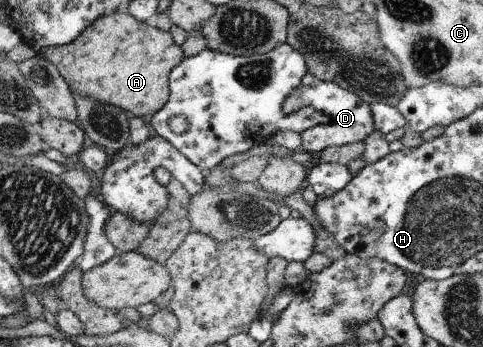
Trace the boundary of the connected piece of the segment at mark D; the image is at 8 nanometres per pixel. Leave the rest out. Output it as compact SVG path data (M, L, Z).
M315 81L308 86L296 87L282 103L282 114L296 113L298 109L312 106L314 113L322 116L322 121L316 123L314 127L299 133L301 139L301 151L307 151L313 156L317 156L324 147L332 145L340 147L346 143L358 143L364 137L370 135L374 130L372 115L368 104L360 101L351 91L344 91L343 87L338 87L336 83L326 83L325 81Z

